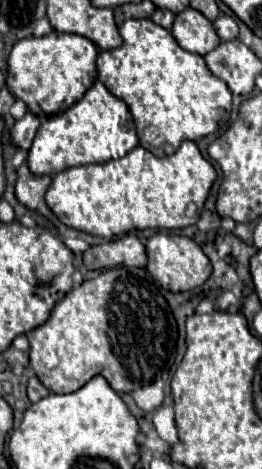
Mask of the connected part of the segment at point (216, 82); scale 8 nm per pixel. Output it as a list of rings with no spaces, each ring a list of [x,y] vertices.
[[[131,18],[119,26],[123,44],[113,50],[105,50],[97,58],[97,72],[99,80],[107,86],[111,94],[121,98],[135,120],[139,144],[153,152],[155,156],[169,156],[173,154],[181,142],[185,140],[199,140],[207,134],[213,134],[221,120],[229,120],[231,114],[231,90],[227,84],[217,78],[205,64],[199,54],[183,50],[173,34],[163,26],[155,24],[149,18]]]

